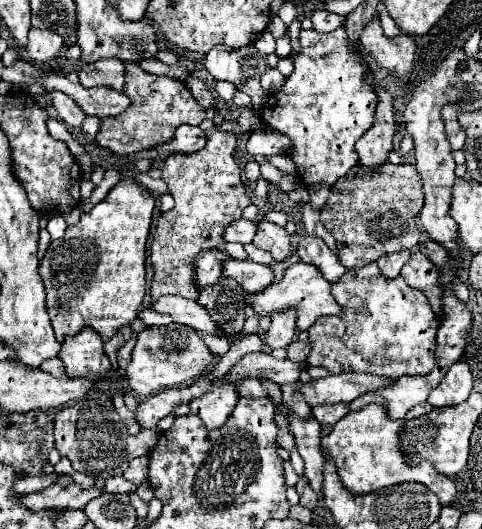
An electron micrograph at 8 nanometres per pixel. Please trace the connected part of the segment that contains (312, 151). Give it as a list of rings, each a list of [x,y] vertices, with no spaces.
[[[336,28],[334,32],[320,34],[316,30],[300,30],[300,52],[290,54],[294,70],[286,78],[284,86],[268,96],[268,102],[262,108],[262,124],[290,138],[288,156],[296,164],[296,172],[304,186],[334,186],[338,178],[342,178],[354,164],[358,164],[358,154],[354,150],[354,142],[372,126],[376,94],[370,86],[366,86],[364,76],[370,72],[364,60],[356,60],[356,54],[348,50],[346,32]]]

